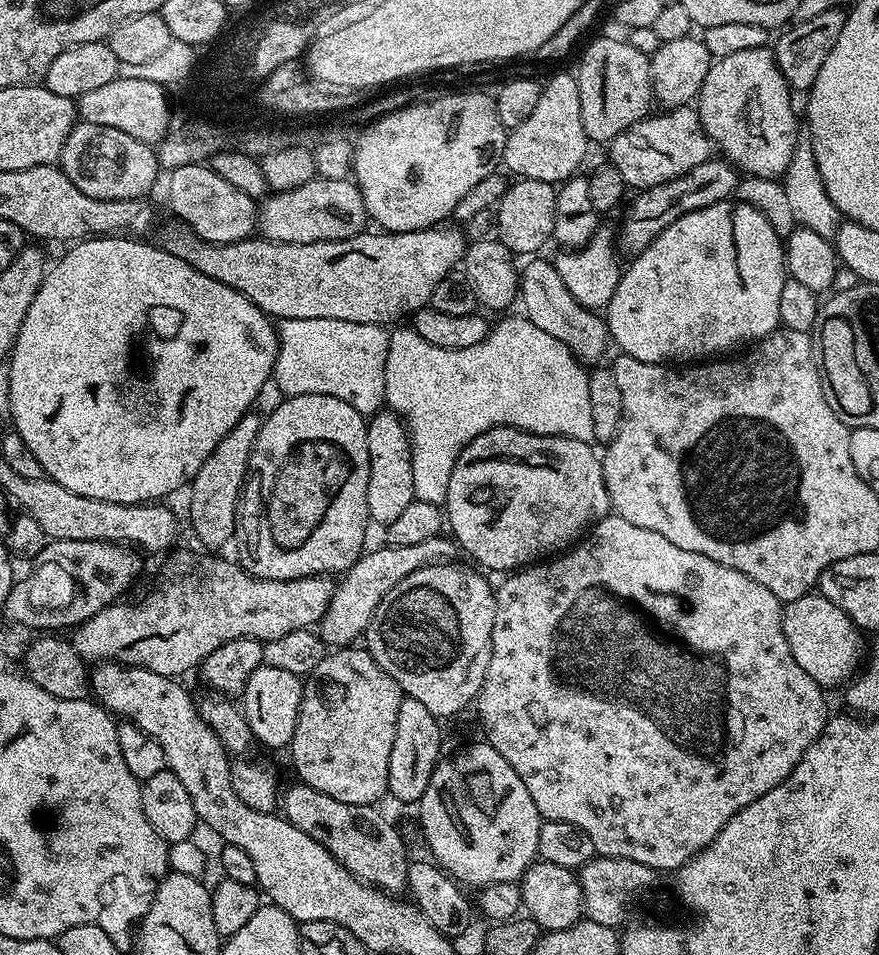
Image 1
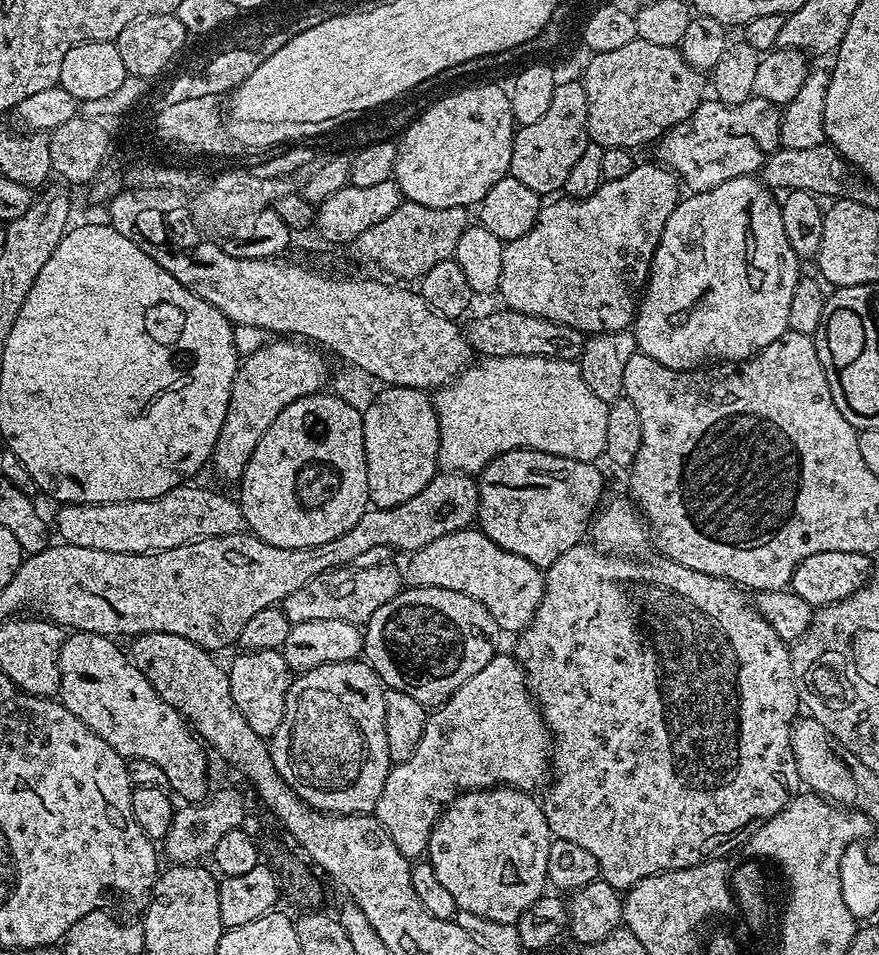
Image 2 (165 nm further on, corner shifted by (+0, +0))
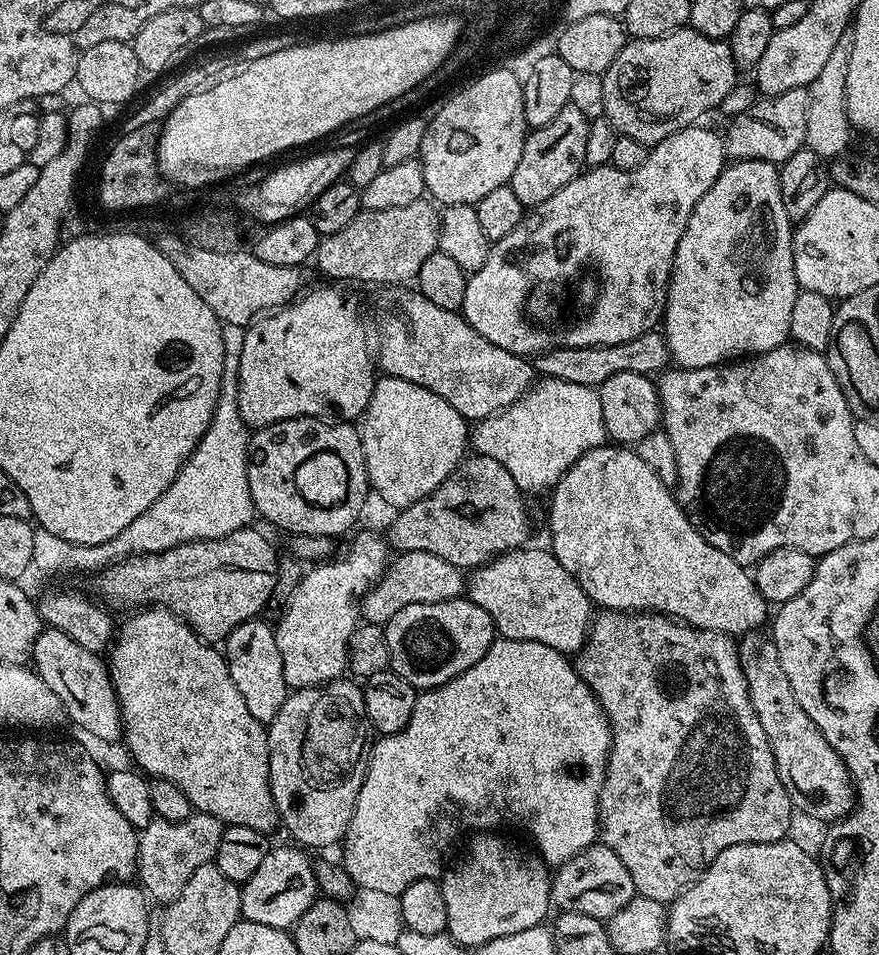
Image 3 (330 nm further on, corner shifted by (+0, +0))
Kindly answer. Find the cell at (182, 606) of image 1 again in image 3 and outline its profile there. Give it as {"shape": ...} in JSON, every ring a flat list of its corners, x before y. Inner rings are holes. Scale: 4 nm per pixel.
{"shape":[[401,552,385,568,379,582,364,593,362,616,367,623,383,626,390,618,394,618,394,614,398,614,398,610,406,610,406,606,454,600,465,588,465,573,446,562,446,558,438,558,438,554,425,552]]}

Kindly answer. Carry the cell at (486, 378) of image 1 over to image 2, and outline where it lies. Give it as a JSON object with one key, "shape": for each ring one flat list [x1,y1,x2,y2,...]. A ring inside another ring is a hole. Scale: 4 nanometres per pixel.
{"shape":[[486,356,469,363,460,375,453,376,443,388,435,393,434,403,436,417,438,418,438,430,440,431,440,441,438,442,439,467,445,472,478,474,494,458,519,448,529,448,530,450,538,450,562,458,574,458,575,460,587,460,589,462,599,461,599,456,601,459,605,455,606,414,608,413,609,401,598,398,598,394,594,394,594,390,590,390,590,386,586,386,586,378,582,378,580,365,575,360,538,358,537,356]]}

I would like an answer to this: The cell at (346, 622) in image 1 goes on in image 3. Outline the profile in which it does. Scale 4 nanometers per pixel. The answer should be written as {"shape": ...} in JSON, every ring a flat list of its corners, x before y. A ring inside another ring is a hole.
{"shape":[[532,547,516,548,512,552,496,556,489,564,471,569,466,580,467,599,473,600,475,604,482,606,482,610,486,610,486,614,490,614,497,633,503,639,542,642,542,646,554,646,554,650,565,654,579,653,590,635,594,605,582,586,578,586,576,579,566,570,566,566,562,566,562,562,558,562,551,550,547,547]]}

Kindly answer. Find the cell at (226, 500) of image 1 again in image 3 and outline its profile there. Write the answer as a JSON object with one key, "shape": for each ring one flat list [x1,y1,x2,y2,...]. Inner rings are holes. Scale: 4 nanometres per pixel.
{"shape":[[309,287,292,303,247,325,242,342,242,362,238,366,236,393,240,419,249,429,259,430,299,416,335,418,340,422,355,421,355,416,356,419,363,417,378,379,374,352,368,349,368,332,360,317,359,302,347,296,340,289,343,287,328,287,332,288]]}

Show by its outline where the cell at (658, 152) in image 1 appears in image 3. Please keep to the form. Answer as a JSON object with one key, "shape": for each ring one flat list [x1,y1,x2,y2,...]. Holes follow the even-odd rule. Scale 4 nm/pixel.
{"shape":[[807,88,786,90,786,94,757,99,742,114,731,117,732,124,724,136,729,157,737,160,765,160,777,166,784,164,800,148,805,147,806,118,810,114]]}

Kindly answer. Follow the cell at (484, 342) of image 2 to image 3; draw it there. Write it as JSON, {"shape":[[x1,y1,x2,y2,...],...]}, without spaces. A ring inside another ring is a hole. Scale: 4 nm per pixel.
{"shape":[[656,330,642,334,638,338,630,338,630,342,621,344,555,348,549,352,539,353,534,360,534,367,541,377,562,382,578,382,578,386,590,386,595,389,599,389,600,385,606,382,606,378,614,378,614,374,629,372,651,377,665,371,669,364,668,343]]}

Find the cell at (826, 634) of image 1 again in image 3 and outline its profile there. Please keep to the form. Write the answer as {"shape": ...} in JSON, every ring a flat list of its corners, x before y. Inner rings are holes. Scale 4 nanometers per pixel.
{"shape":[[605,446,582,454,582,458,578,458,578,462,574,462,574,466,570,466,570,470,566,470,566,474,560,478,556,487,551,489,550,496,552,496,552,501,548,504,548,532,552,535,550,550,558,558,558,562,566,566,566,570,576,579,578,586,582,586,582,590,593,605,609,612,670,616,687,627,724,632,733,638,739,638,746,632,755,632,765,627,770,616,770,605,762,598,753,573,745,565,734,562,730,554,722,554,718,546,710,546,710,542,706,542,706,538,698,534,688,515,680,509,680,503,676,501,673,489,664,484,662,478,658,478,658,474,654,474,654,470,650,470,650,466,646,466,646,462,642,462,642,458,638,458,638,454,631,447]]}

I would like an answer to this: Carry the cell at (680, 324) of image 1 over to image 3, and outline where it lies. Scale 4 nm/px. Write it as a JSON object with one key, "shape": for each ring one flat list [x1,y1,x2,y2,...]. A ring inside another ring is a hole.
{"shape":[[737,160,729,163,722,170,718,182,702,194,698,206,690,214,688,228,678,242,678,250,672,263,672,277,668,283,668,301,662,317,662,335,668,343,669,357,682,368,714,368,718,364,735,362,741,358,751,358,761,352,774,350,785,343,790,336,790,313,794,311,794,298,802,291,794,274,794,254,792,253,793,221,788,219,786,206,782,206,782,190,780,189,780,169,765,160]]}

